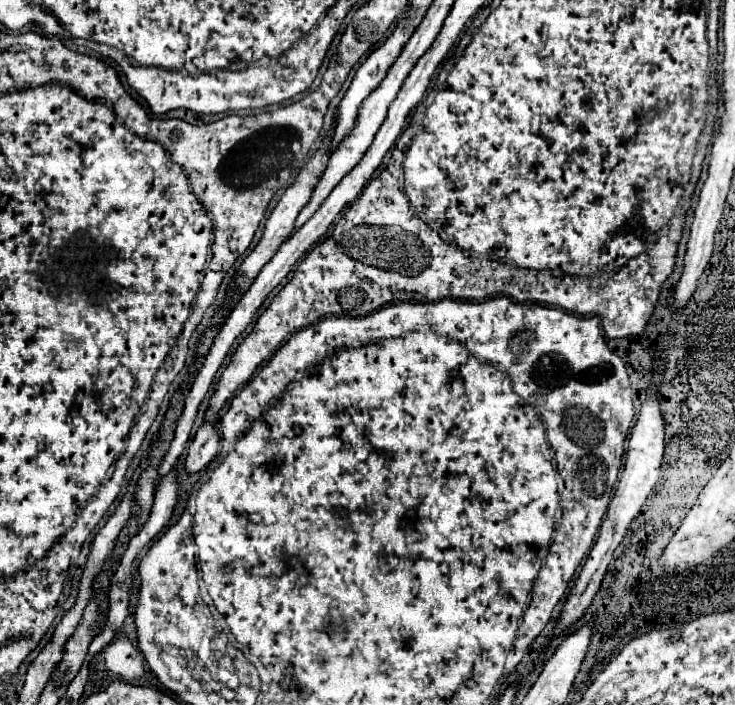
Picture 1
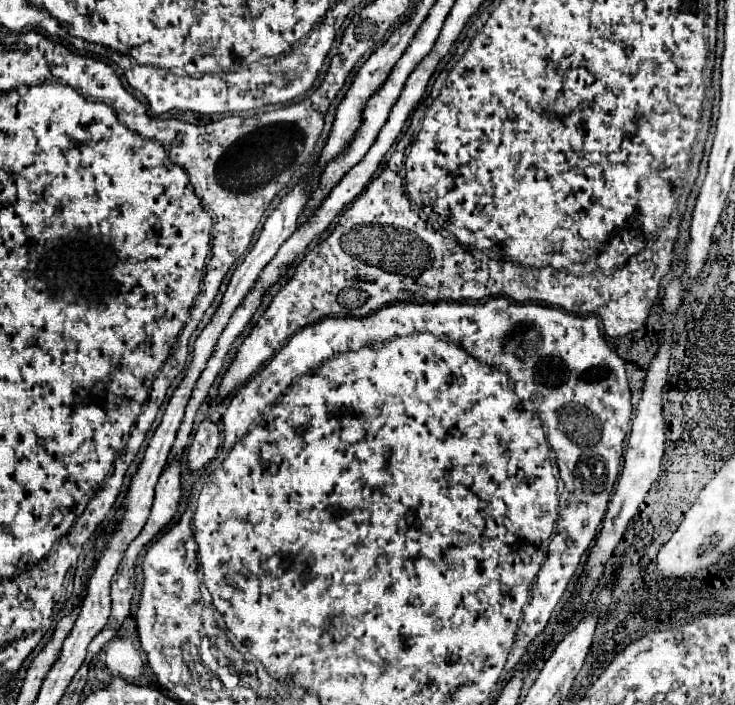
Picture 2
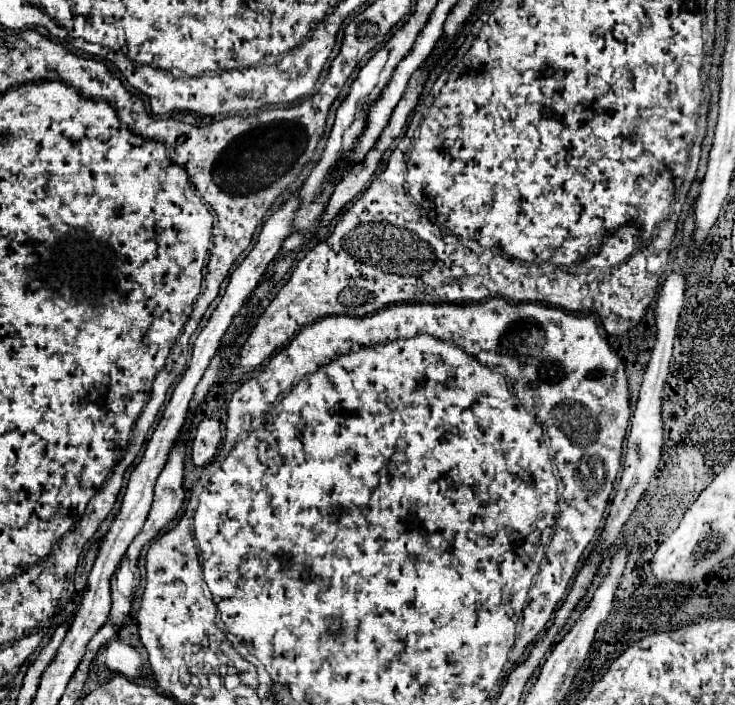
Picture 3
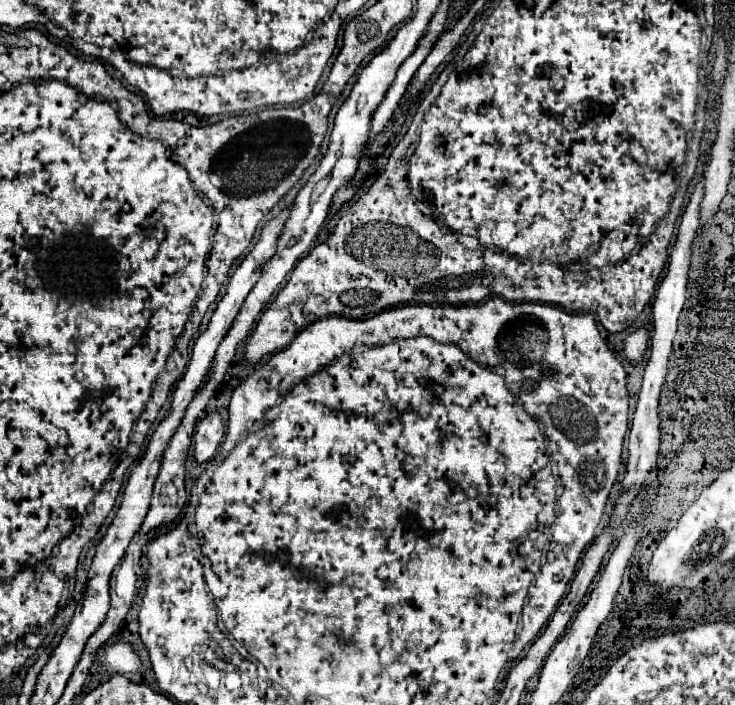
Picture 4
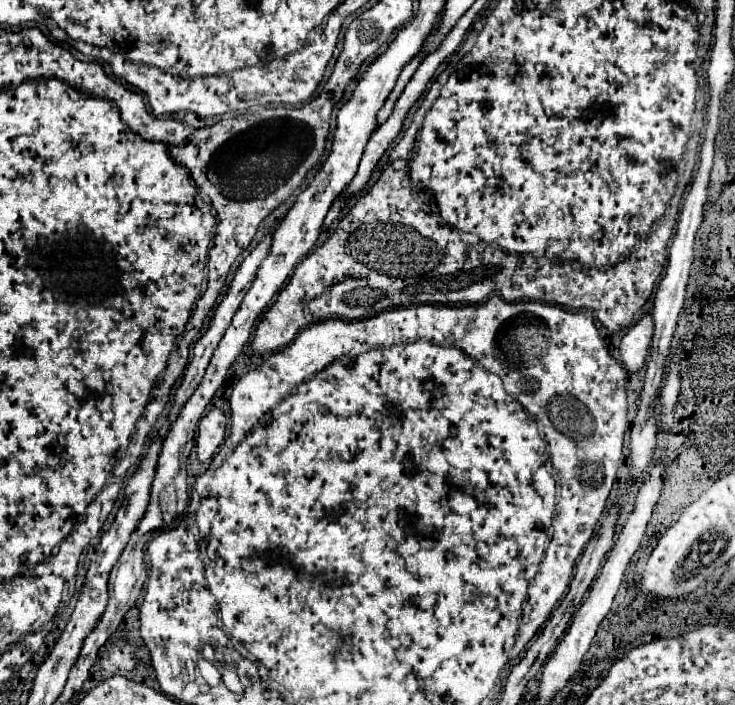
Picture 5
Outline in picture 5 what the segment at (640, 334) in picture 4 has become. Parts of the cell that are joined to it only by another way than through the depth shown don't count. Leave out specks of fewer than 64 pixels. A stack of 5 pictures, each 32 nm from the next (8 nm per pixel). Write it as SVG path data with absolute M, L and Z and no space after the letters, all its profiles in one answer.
M644 316L624 338L620 344L620 358L628 372L636 372L644 366L646 354L650 350L650 338L654 332L652 316Z

